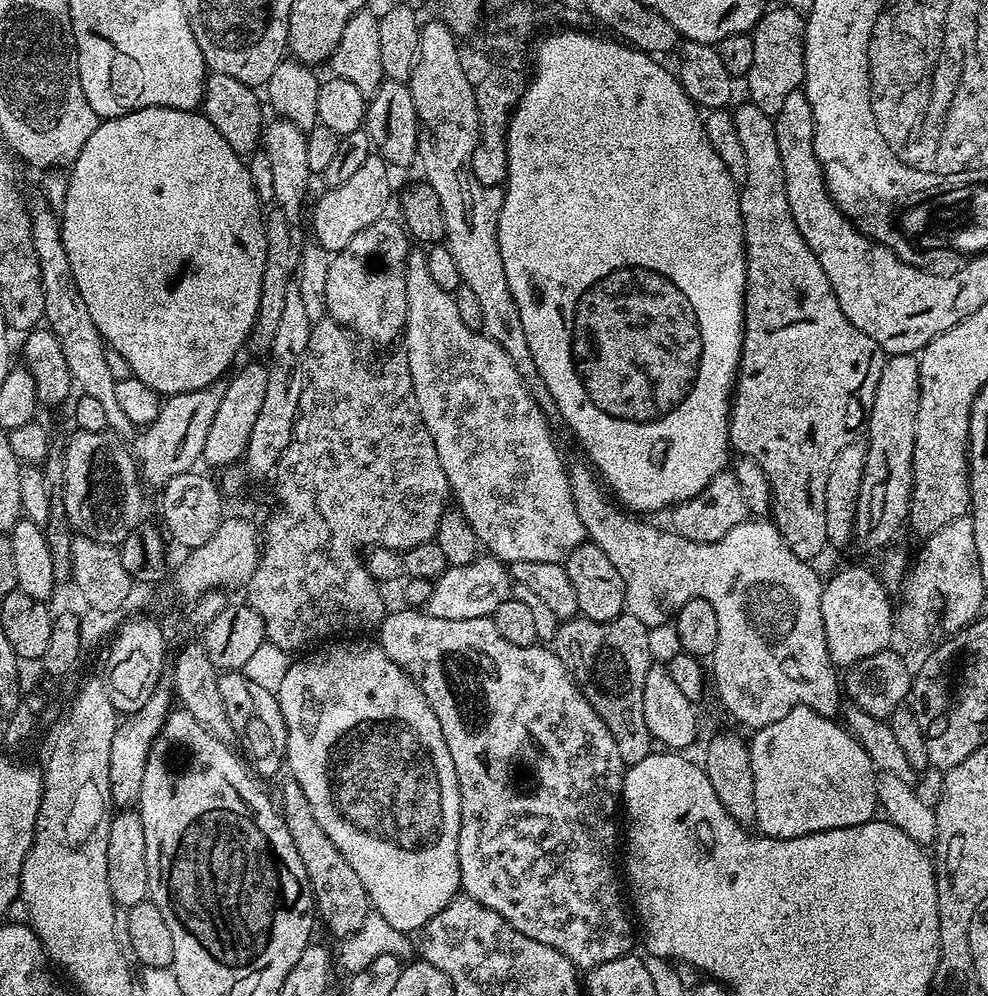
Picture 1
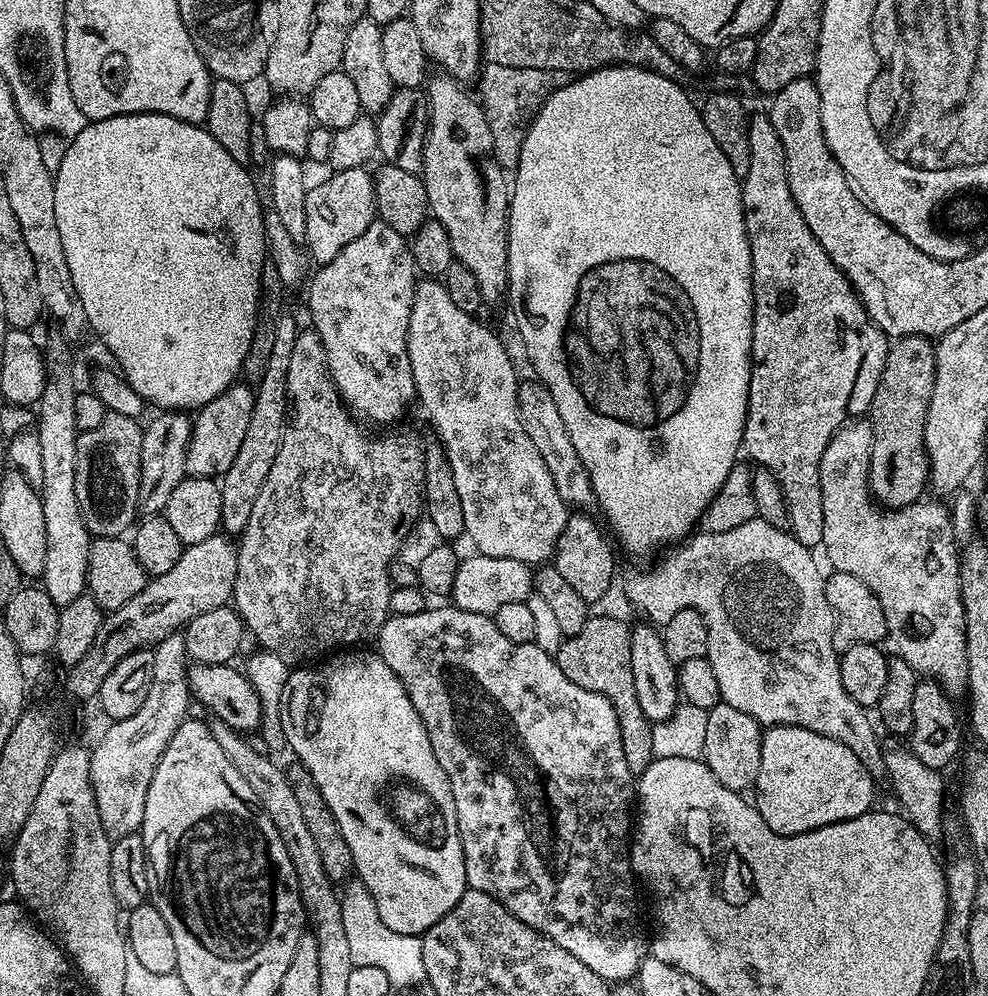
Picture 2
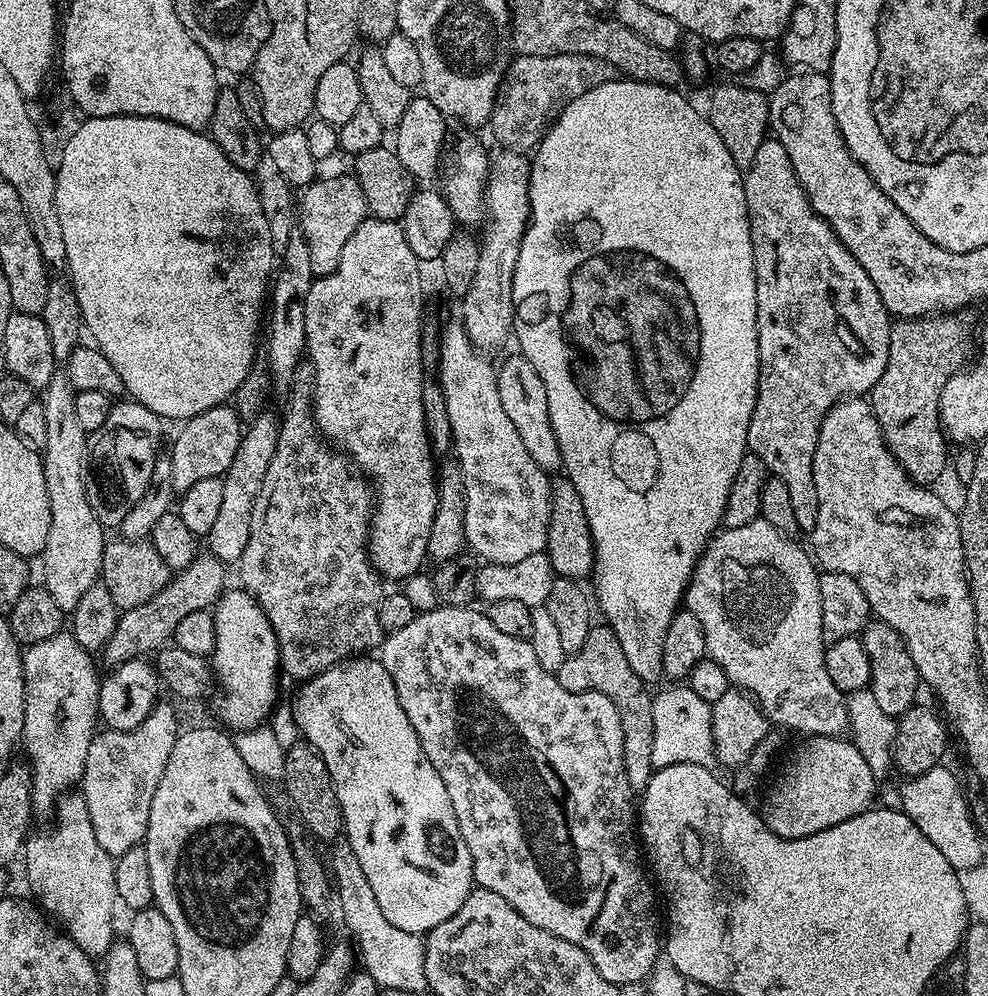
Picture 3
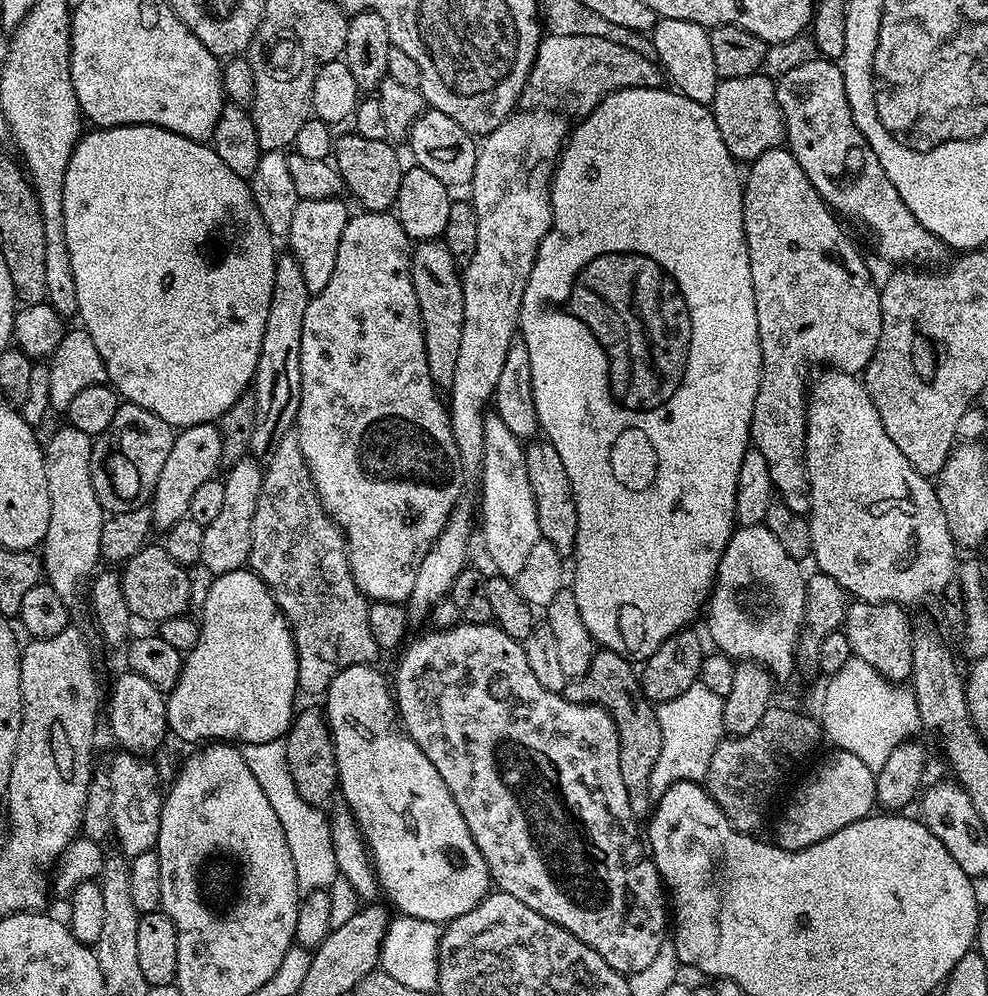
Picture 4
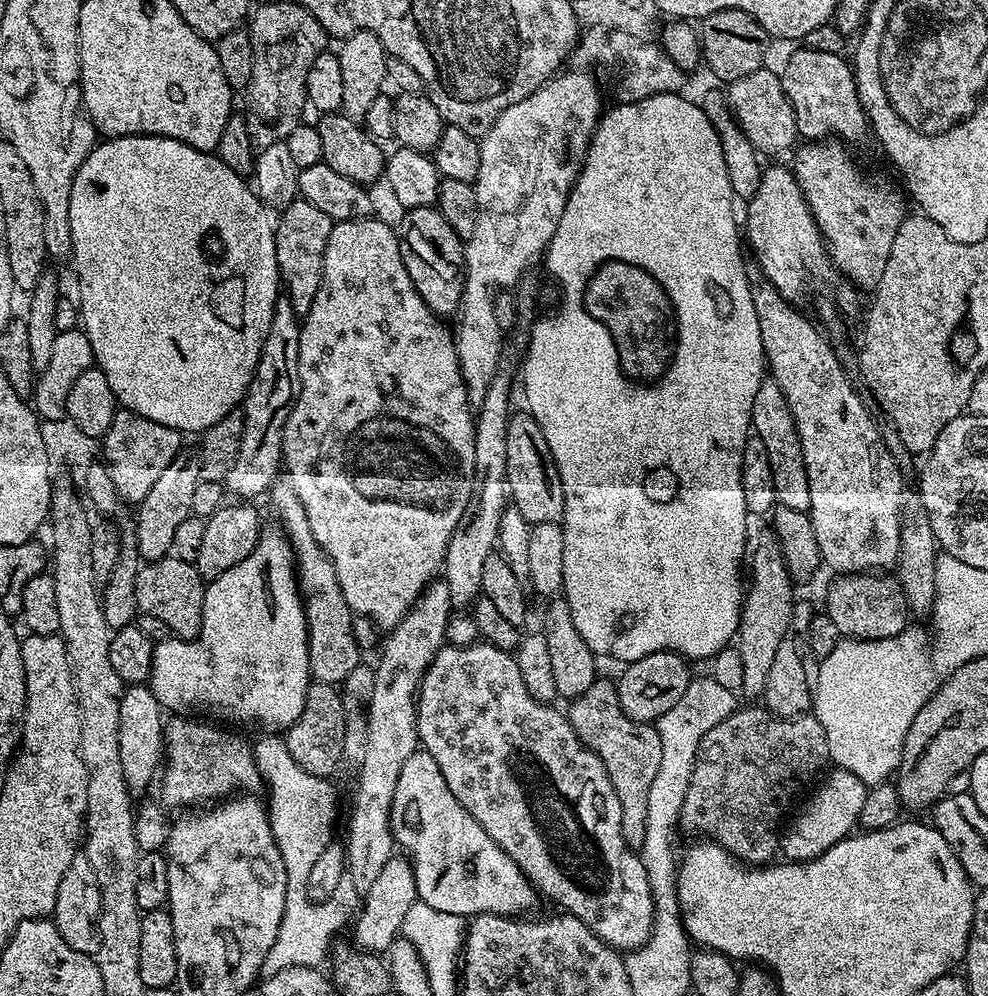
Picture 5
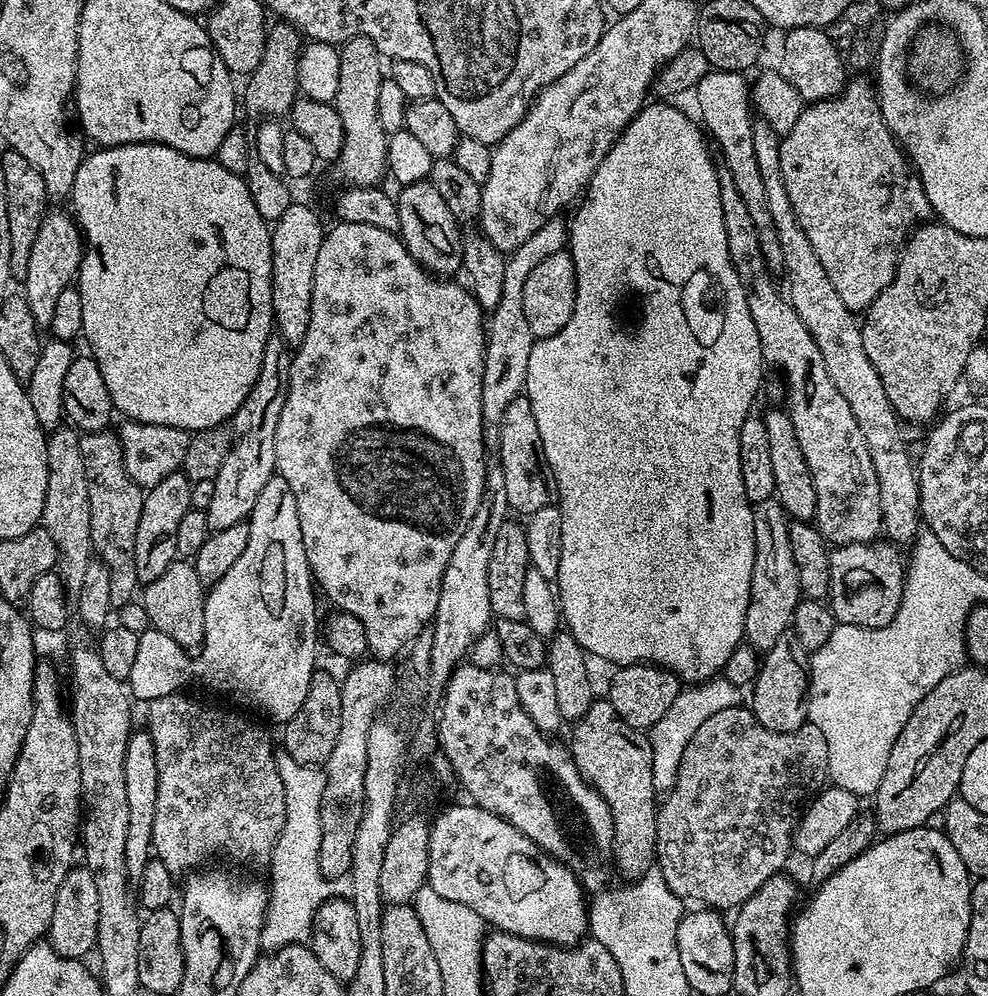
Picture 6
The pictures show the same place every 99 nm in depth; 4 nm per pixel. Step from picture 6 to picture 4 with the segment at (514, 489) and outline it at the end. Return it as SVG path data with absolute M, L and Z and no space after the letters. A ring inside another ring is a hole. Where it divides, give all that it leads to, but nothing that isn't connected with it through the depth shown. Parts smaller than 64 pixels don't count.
M536 438L525 447L526 474L530 478L530 490L534 490L534 506L538 510L538 530L540 538L550 542L562 558L568 558L576 551L576 534L578 532L578 512L572 493L570 478L558 458L558 450L546 438Z

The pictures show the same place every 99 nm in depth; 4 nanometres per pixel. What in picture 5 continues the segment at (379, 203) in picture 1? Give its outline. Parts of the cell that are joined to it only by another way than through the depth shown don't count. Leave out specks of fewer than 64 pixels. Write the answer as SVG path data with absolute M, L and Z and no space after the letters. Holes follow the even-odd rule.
M301 198L295 200L290 207L283 209L279 216L278 223L275 225L276 257L282 288L286 293L286 299L292 303L292 309L295 310L296 315L303 318L314 302L314 294L318 294L326 242L330 238L334 221Z

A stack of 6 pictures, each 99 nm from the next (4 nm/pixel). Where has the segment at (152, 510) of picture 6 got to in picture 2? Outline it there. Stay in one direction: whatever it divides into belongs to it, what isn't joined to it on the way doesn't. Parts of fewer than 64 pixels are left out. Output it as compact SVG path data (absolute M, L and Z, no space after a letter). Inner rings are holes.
M248 382L231 384L225 392L218 394L195 413L192 420L192 436L189 438L185 470L189 476L223 477L230 470L230 462L242 447L242 438L250 426L250 414L254 410L256 393Z

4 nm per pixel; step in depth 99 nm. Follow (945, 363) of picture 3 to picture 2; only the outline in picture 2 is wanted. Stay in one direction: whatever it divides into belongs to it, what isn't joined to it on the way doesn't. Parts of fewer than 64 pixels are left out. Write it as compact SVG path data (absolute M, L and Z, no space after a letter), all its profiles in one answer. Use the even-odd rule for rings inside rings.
M901 336L889 347L878 390L870 398L872 453L868 467L869 489L885 509L917 503L925 495L924 487L929 487L924 427L935 373L936 353L929 337Z

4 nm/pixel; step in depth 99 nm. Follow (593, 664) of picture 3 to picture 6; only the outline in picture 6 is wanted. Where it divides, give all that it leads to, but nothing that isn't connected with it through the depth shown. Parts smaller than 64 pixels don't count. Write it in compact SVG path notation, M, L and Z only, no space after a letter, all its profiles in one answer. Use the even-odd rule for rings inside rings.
M607 698L593 699L590 710L582 714L580 720L571 725L572 744L570 751L574 766L584 781L608 803L612 815L614 836L612 838L612 863L617 873L625 876L625 881L635 882L644 875L647 868L653 867L656 862L656 813L658 811L657 790L654 786L654 774L652 773L652 747L647 735L641 729L626 726L622 718L610 706Z

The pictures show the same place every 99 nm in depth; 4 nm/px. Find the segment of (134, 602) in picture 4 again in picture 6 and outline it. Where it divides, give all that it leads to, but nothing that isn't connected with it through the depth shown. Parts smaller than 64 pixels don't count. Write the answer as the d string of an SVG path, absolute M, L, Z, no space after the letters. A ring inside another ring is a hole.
M183 558L173 560L159 578L154 578L154 582L143 585L142 603L148 615L149 625L157 632L161 632L165 641L171 642L177 648L199 649L204 643L206 630L205 595L206 586L198 578L195 563Z

